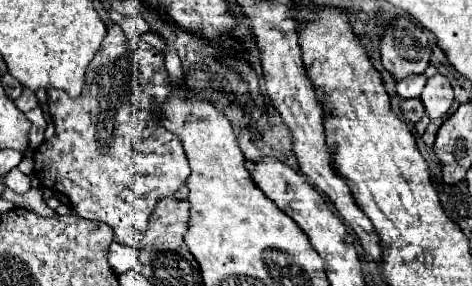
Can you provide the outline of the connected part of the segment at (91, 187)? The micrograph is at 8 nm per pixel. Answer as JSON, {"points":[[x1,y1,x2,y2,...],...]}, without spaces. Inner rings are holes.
{"points":[[118,23,108,25,108,35,104,37,96,57,86,69,86,83,80,97,72,99,60,89,46,91,48,111,52,115,56,131,50,141,44,141,34,151,34,175,42,187,66,195,70,199,70,207,80,217,110,225,114,241,130,245,134,249,140,249,142,235,148,227,148,217,154,211,156,203,164,197,174,195,190,175,180,139,160,127,152,115,152,105,164,103,168,99,168,91,172,91,172,87,162,53,142,41,138,45,132,45]]}

